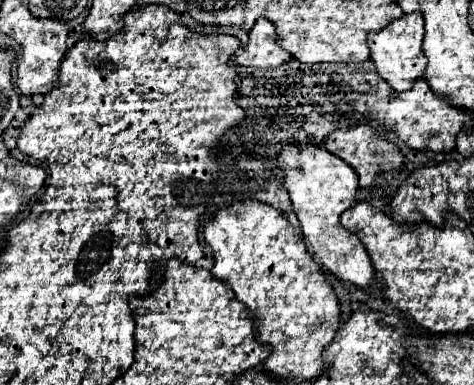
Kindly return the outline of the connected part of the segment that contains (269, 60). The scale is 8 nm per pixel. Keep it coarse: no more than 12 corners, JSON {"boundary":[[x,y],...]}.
{"boundary":[[258,18],[236,64],[280,66],[292,54],[278,44],[274,26]]}

